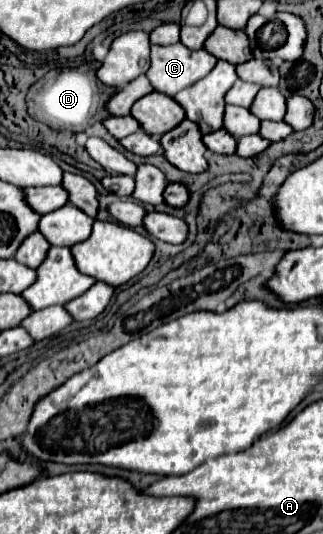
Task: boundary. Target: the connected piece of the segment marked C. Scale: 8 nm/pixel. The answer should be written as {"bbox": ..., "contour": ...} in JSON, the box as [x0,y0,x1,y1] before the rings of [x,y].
{"bbox":[146,43,218,95],"contour":[[[182,43],[168,47],[152,45],[152,65],[146,73],[152,87],[166,95],[176,95],[178,91],[194,85],[206,77],[218,59],[204,49],[188,49]]]}

